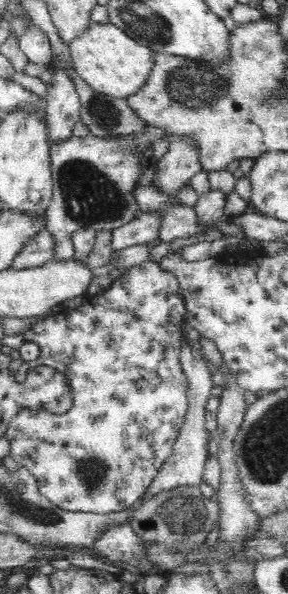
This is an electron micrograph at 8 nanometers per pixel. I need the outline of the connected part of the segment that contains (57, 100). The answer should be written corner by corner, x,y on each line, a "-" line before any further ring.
61,69
54,76
54,85
47,89
44,110
48,118
49,142
50,145
58,145
74,135
75,125
82,120
82,104
71,77

